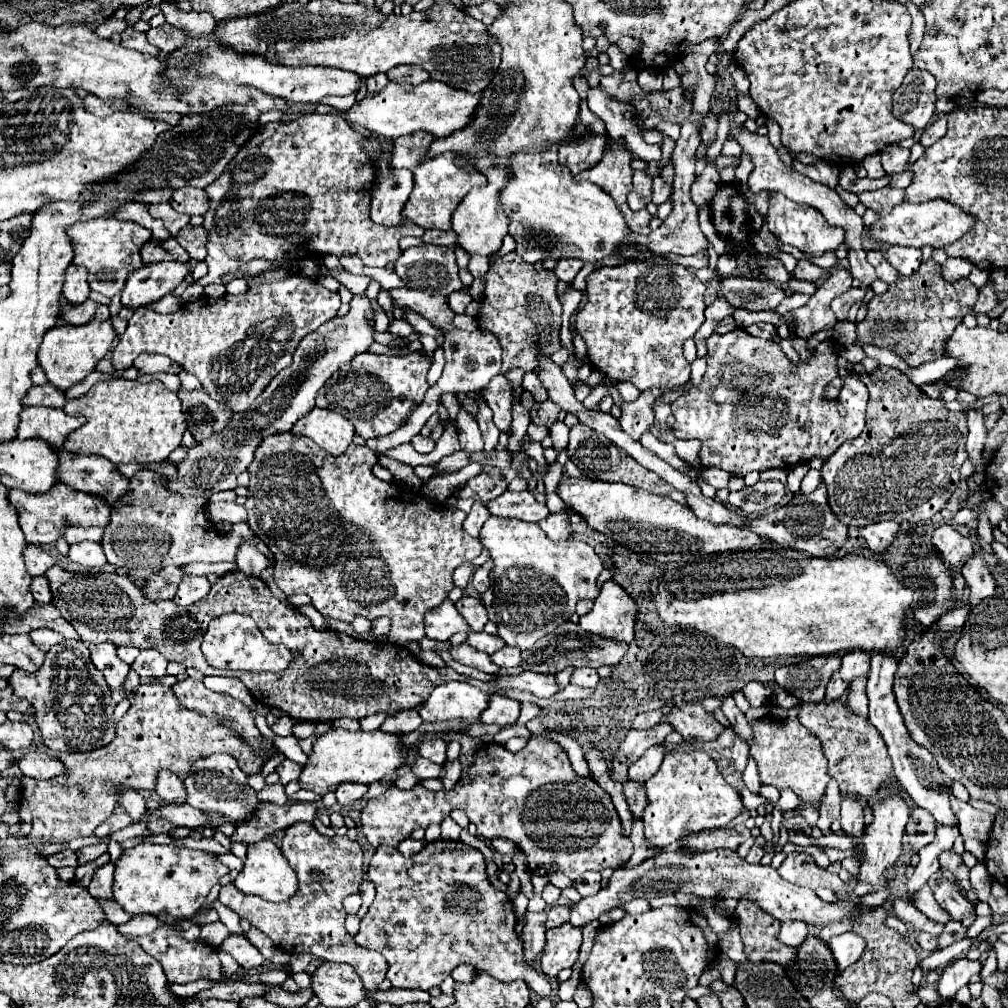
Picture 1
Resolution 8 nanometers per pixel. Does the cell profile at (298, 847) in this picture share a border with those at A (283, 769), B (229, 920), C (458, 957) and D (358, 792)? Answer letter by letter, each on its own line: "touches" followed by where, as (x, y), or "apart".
A: apart
B: touches (228, 908)
C: touches (374, 951)
D: apart

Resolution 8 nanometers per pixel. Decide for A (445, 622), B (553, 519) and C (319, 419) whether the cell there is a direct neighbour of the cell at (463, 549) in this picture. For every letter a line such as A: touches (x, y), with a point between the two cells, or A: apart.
A: touches (426, 612)
B: apart
C: touches (318, 446)

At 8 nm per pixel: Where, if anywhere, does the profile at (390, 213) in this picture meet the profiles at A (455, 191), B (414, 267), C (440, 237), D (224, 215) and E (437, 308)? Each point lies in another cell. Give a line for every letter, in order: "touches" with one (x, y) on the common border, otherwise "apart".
A: touches (408, 196)
B: apart
C: apart
D: touches (370, 206)
E: apart

